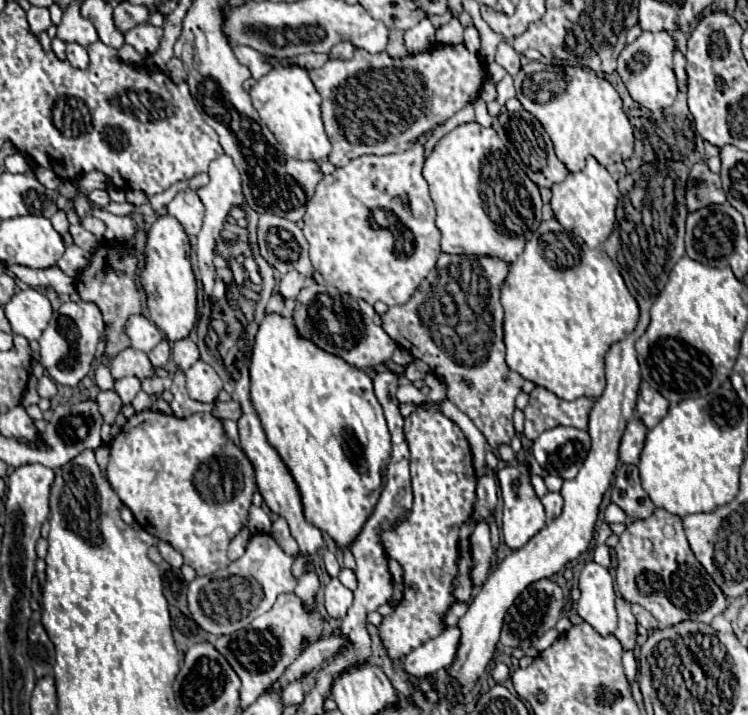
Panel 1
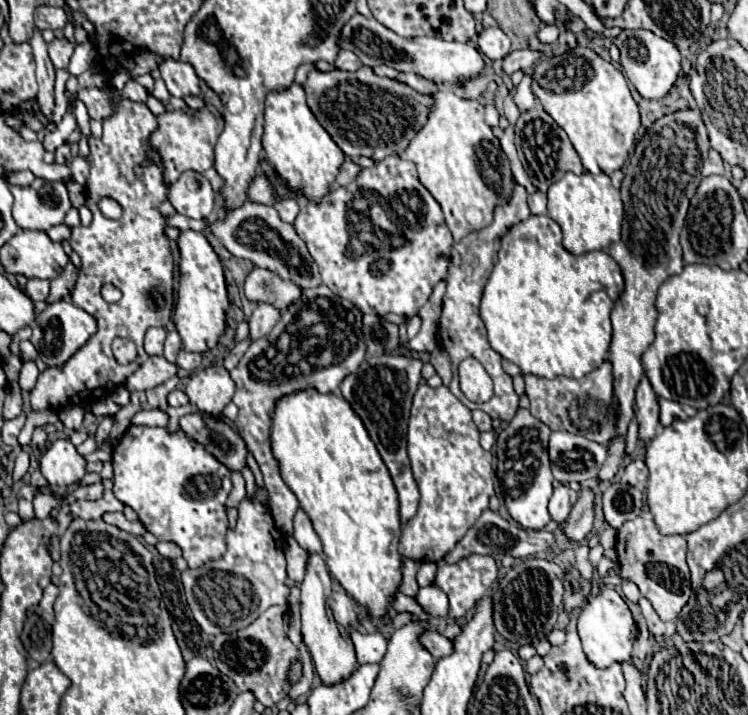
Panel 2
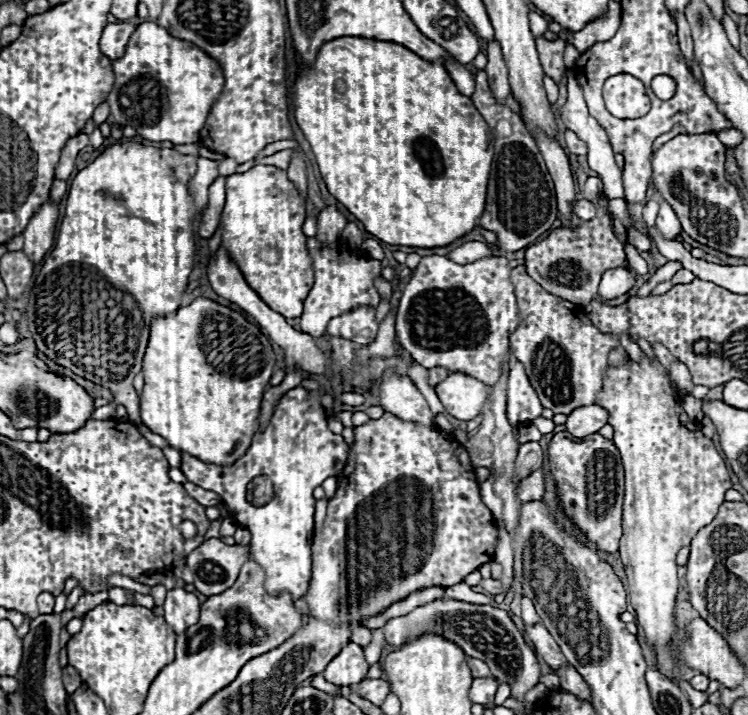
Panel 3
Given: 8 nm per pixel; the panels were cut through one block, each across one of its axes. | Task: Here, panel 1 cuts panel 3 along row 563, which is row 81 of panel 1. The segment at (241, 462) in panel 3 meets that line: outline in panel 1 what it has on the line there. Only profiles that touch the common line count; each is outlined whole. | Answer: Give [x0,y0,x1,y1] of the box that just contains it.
[250,66,330,160]

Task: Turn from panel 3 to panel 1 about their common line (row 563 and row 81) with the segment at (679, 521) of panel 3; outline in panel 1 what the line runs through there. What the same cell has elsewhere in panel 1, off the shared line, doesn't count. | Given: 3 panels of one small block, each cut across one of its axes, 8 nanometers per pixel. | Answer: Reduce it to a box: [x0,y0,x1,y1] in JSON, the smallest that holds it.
[618,32,678,112]

